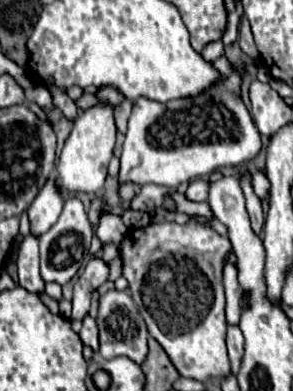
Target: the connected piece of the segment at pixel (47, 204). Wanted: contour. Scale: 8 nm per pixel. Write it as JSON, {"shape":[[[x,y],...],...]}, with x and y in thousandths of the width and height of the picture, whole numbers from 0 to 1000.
{"shape":[[[160,458],[160,468],[140,478],[113,519],[99,524],[99,565],[106,565],[106,596],[147,601],[174,586],[174,575],[201,560],[215,535],[215,494],[195,478],[188,458]]]}

